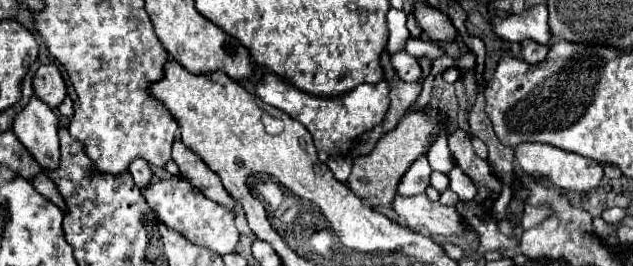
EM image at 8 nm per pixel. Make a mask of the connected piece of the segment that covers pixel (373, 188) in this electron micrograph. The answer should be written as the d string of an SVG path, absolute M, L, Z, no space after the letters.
M407 113L393 131L385 133L379 139L379 143L375 145L375 149L369 155L361 155L361 157L353 159L353 169L347 179L353 193L359 195L363 199L363 203L369 207L389 205L393 201L393 197L397 193L397 185L399 185L401 177L405 175L405 171L409 169L409 165L417 157L421 157L421 153L425 153L431 147L431 143L437 139L441 123L447 123L443 115L439 119L439 117L429 117L427 113Z

